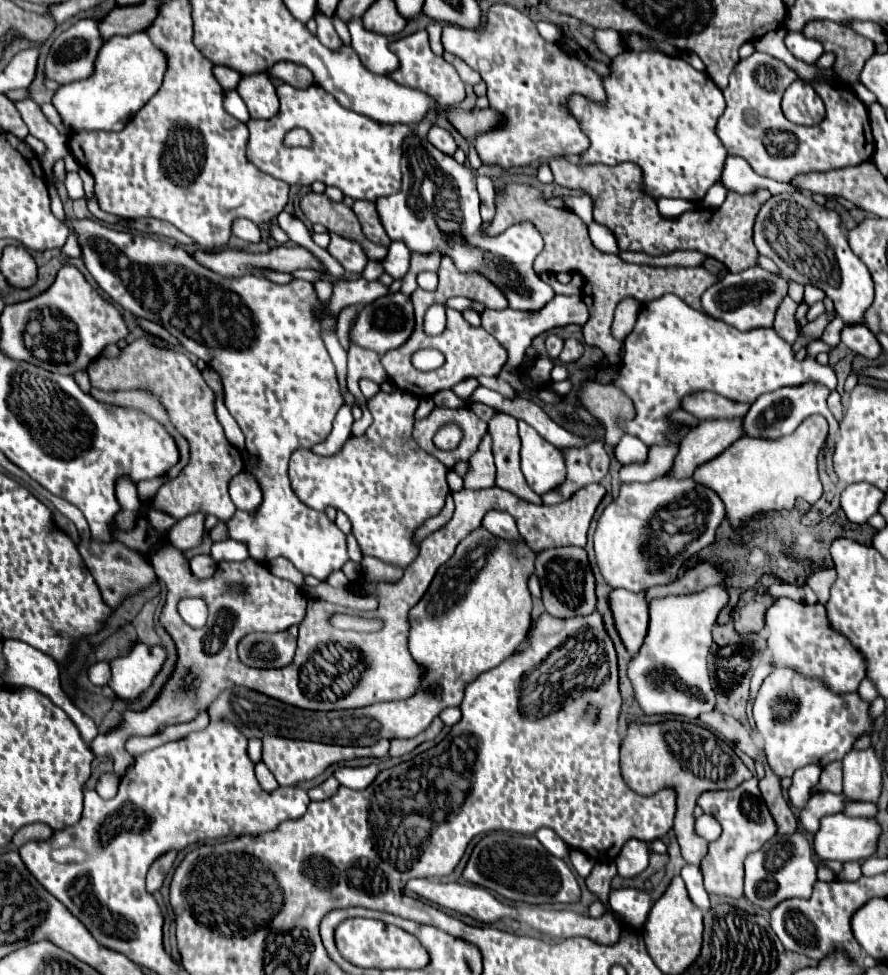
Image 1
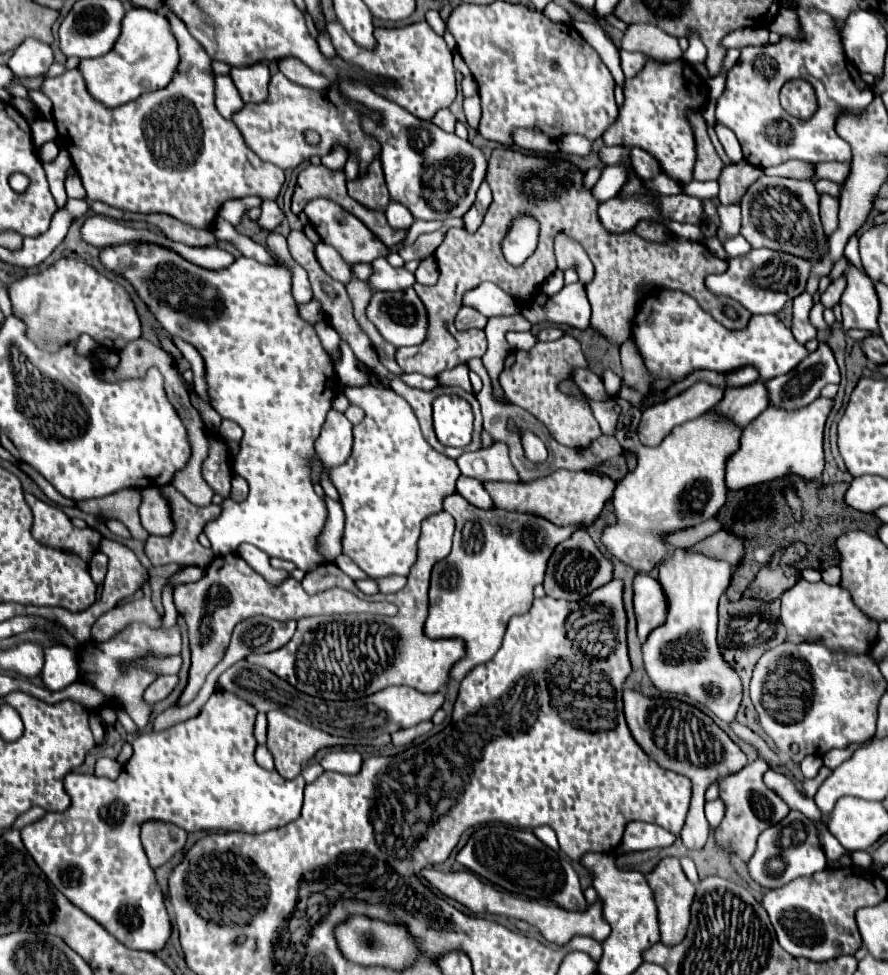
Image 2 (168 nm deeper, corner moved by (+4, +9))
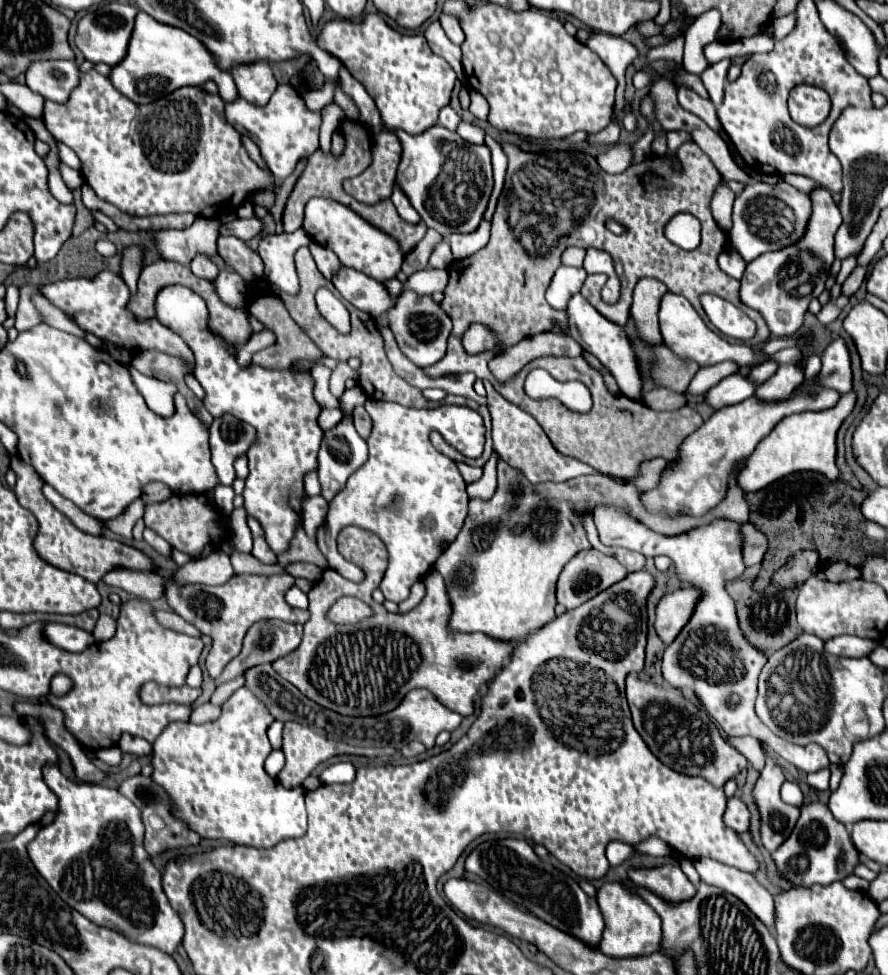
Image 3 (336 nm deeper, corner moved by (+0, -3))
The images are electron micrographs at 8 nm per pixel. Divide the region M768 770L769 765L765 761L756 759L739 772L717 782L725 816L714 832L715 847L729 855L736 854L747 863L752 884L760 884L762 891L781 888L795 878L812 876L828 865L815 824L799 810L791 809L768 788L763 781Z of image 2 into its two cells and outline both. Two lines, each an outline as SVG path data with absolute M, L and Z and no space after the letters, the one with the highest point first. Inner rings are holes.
M760 759L747 763L739 772L721 778L718 783L719 799L725 805L725 816L721 824L715 829L715 847L725 853L736 854L742 862L751 860L757 848L757 838L769 826L778 824L791 812L791 807L780 798L763 781L763 775L769 770L769 765Z
M799 810L791 812L778 824L769 826L757 838L757 848L747 862L752 884L760 884L762 891L781 888L795 878L812 876L827 867L824 851L820 847L815 824Z

